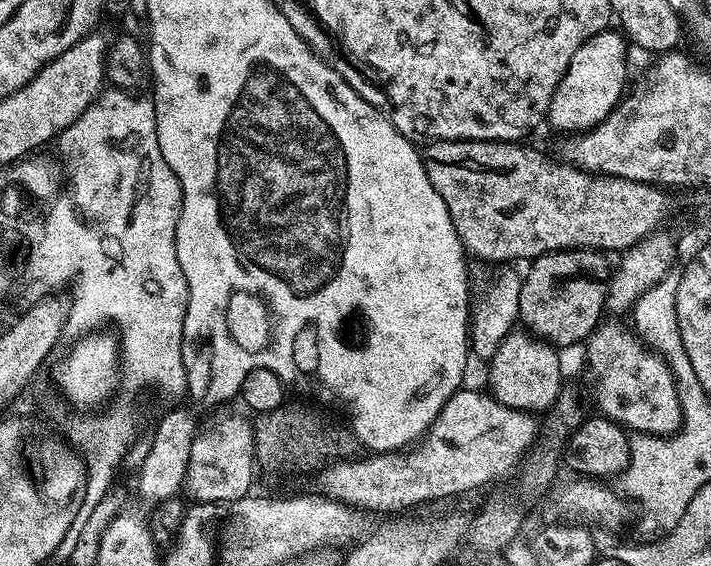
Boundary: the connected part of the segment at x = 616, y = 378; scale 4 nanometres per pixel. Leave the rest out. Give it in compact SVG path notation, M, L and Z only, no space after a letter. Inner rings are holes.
M601 323L586 341L588 364L600 381L596 384L596 404L601 413L628 430L637 433L671 434L680 427L680 400L676 396L676 379L657 353L649 350L631 327Z

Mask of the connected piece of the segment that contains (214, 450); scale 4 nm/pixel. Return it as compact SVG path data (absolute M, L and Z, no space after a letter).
M232 428L228 432L210 432L197 435L190 446L190 462L187 464L187 476L184 479L185 493L189 493L195 503L228 503L241 500L251 493L252 480L256 467L255 448L249 431Z

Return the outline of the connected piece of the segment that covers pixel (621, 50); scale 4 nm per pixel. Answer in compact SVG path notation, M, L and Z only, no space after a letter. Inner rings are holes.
M619 31L595 32L570 58L566 74L558 82L550 98L547 123L553 124L560 132L583 134L597 128L625 95L624 83L628 80L629 45Z

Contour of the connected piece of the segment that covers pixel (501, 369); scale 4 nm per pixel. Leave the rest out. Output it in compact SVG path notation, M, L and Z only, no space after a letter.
M513 330L498 346L494 358L487 365L491 395L499 404L517 408L523 412L543 414L560 393L560 356L555 347L538 341L527 331Z

